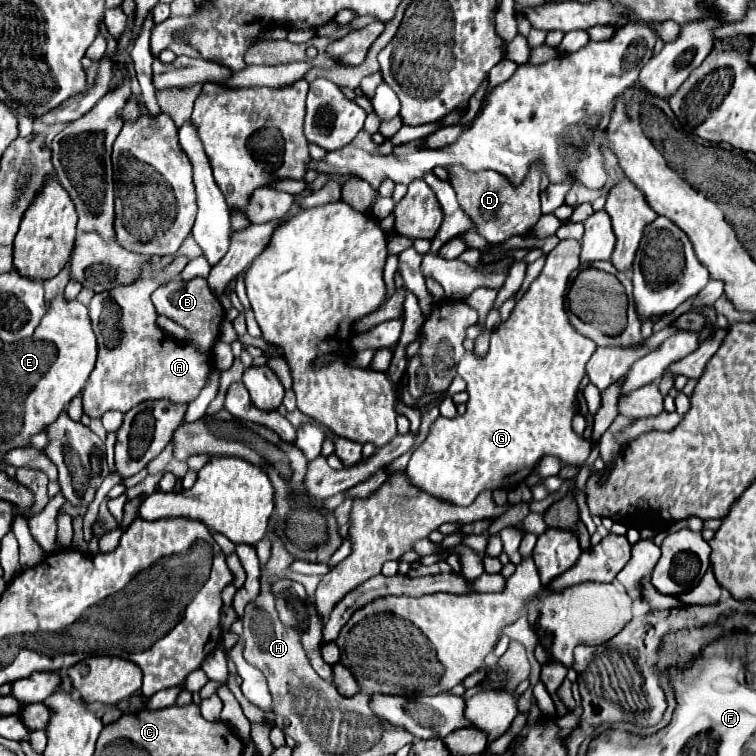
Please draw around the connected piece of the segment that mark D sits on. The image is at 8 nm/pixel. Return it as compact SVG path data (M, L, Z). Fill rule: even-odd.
M451 166L449 170L449 182L457 192L459 206L473 218L477 232L487 238L487 242L505 242L511 236L521 236L533 230L541 216L541 204L539 204L539 182L541 174L533 166L533 174L525 178L521 186L509 186L501 174L493 172L481 172L473 174L465 170L463 166Z

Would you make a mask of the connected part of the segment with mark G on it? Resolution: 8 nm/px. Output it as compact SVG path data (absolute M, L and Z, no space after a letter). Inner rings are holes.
M575 238L561 240L555 250L547 254L545 266L527 294L517 302L511 318L499 324L491 332L491 348L485 358L477 358L467 352L457 366L459 376L467 382L467 412L453 420L437 418L431 426L427 440L413 452L407 464L407 478L419 490L437 496L443 502L455 506L469 506L479 492L513 488L521 484L543 456L557 456L563 464L583 464L591 452L589 440L577 436L571 428L571 420L577 412L575 396L583 380L585 364L597 350L597 344L581 336L569 322L565 312L565 294L571 274L579 268L581 242Z

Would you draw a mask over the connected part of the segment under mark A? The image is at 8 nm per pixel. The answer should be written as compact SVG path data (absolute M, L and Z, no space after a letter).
M177 258L169 266L155 270L143 268L143 278L113 290L95 294L89 304L89 318L97 336L97 362L83 388L83 414L89 418L101 418L107 410L129 412L133 406L145 400L167 400L171 404L189 404L207 384L207 376L213 370L213 356L197 350L189 342L177 342L165 334L155 318L151 294L159 284L165 284L179 276L187 258Z

